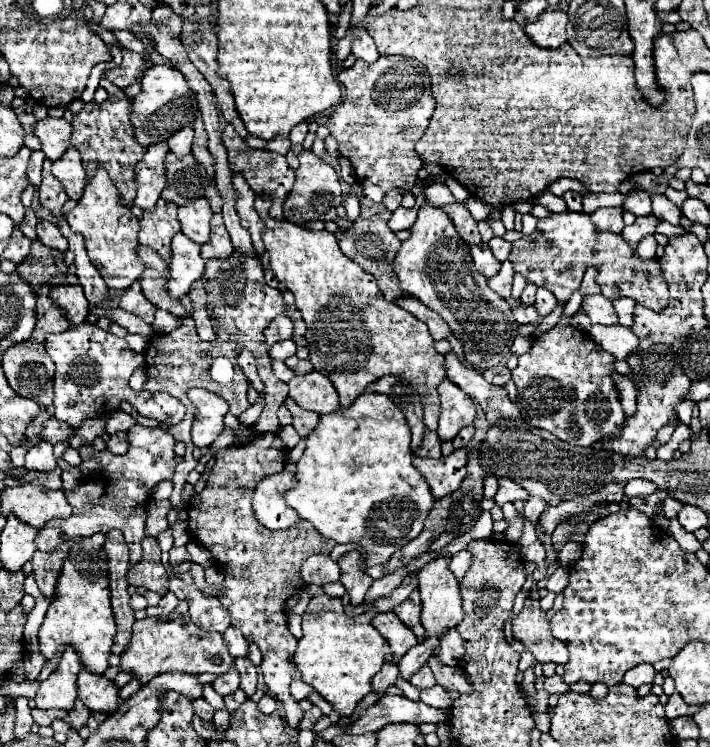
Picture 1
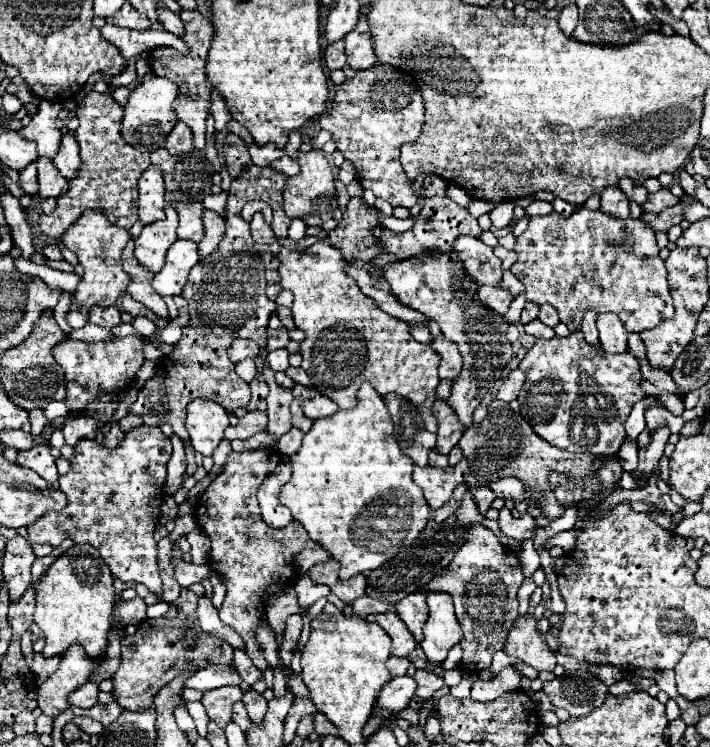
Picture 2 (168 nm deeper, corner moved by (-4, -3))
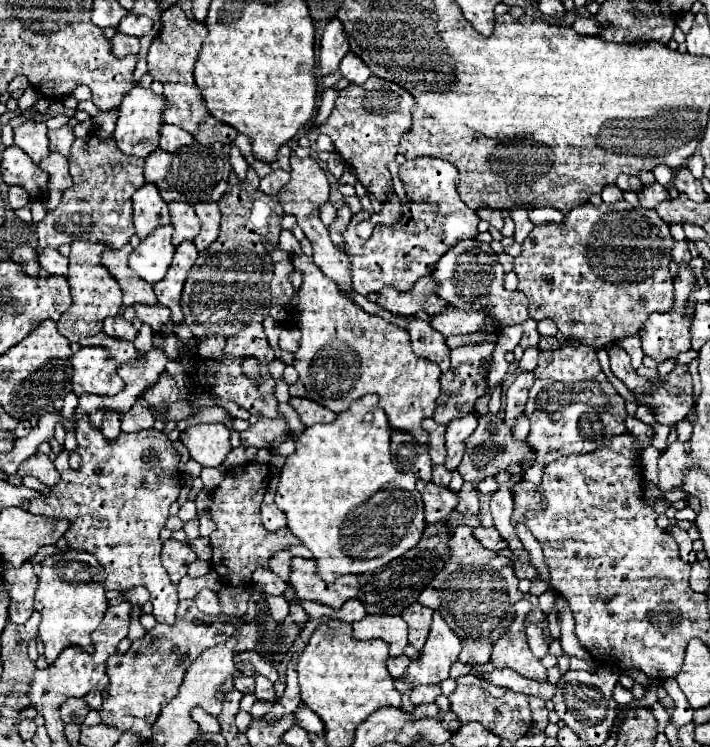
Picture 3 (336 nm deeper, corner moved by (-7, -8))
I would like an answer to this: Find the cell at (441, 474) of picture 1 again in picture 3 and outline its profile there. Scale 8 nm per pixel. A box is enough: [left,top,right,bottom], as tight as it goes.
[418,480,458,524]

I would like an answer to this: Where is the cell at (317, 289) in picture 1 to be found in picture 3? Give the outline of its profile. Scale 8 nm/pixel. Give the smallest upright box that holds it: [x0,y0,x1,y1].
[294,258,440,442]

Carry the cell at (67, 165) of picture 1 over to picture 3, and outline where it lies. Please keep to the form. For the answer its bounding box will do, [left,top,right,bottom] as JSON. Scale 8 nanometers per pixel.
[48,126,74,158]

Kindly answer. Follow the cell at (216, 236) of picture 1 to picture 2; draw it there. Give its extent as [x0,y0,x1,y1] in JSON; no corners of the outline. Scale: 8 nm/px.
[199,209,225,259]

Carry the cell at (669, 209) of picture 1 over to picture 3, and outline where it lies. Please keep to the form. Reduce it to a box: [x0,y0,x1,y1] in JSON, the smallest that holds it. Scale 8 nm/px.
[638,182,670,208]

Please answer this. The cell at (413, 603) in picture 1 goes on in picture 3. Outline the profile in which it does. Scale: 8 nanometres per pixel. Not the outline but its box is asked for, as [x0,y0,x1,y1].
[402,604,432,650]

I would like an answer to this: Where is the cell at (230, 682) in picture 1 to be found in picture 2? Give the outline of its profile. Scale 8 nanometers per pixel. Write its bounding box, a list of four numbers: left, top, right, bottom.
[201,687,243,729]

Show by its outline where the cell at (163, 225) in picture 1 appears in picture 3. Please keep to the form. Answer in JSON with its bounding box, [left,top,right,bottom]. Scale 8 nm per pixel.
[128,224,174,284]

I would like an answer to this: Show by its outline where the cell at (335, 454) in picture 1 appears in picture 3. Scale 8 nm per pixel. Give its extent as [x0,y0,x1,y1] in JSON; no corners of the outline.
[276,394,424,582]

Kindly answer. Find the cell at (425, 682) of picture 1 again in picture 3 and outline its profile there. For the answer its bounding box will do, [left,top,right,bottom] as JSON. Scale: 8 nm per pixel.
[410,684,442,704]

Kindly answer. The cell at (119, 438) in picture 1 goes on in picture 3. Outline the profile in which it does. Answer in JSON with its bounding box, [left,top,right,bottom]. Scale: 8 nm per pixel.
[102,414,120,440]

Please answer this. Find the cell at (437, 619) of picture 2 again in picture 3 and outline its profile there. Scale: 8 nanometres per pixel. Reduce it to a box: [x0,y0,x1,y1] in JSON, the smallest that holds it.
[404,612,460,686]

